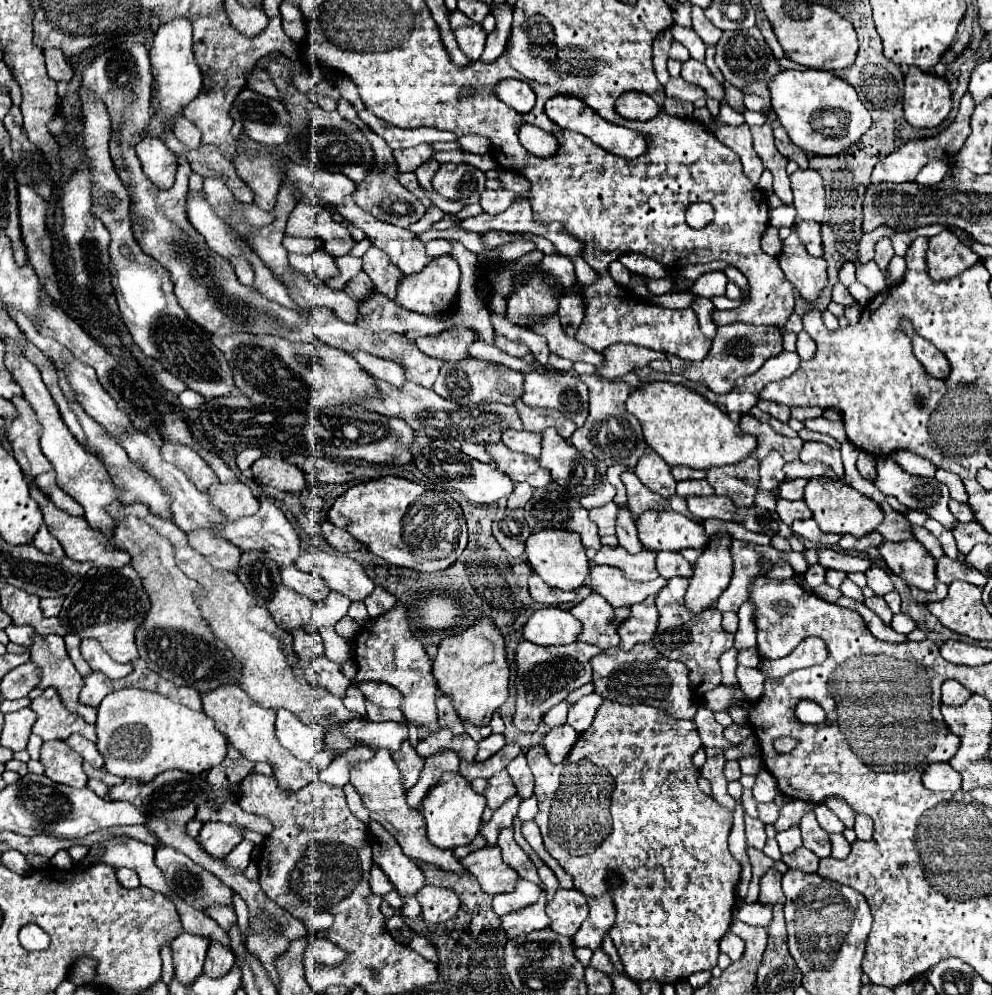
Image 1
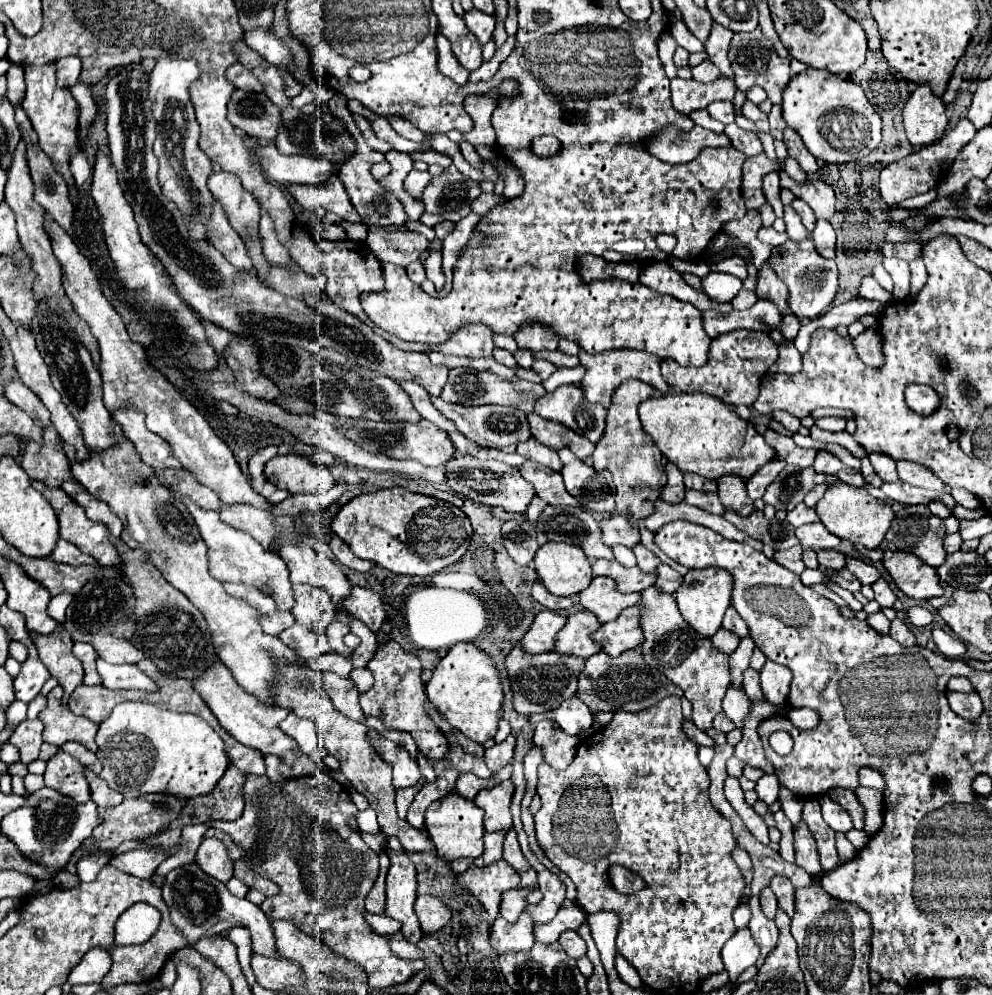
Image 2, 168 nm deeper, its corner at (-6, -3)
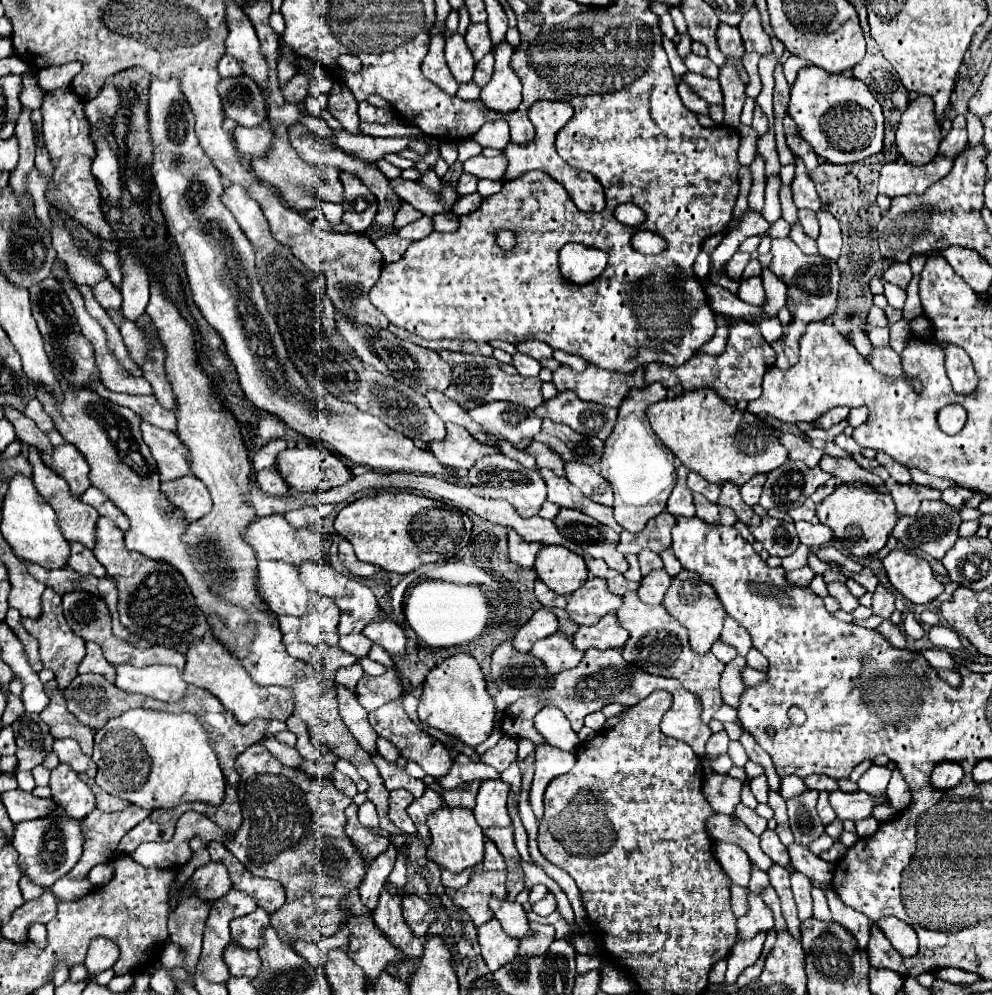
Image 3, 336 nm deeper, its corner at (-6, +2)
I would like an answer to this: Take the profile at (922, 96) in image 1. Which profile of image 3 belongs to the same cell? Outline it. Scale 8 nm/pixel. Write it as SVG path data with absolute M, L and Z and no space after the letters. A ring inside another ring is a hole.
M916 97L900 117L896 131L898 155L904 157L906 163L922 167L936 157L940 141L942 133L934 119L932 99Z

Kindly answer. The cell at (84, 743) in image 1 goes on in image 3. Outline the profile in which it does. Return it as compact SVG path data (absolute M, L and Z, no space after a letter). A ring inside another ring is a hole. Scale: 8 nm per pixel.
M58 739L58 741L54 741L54 753L58 755L60 763L70 765L76 773L86 773L88 777L96 775L94 761L80 751L80 745L74 739Z

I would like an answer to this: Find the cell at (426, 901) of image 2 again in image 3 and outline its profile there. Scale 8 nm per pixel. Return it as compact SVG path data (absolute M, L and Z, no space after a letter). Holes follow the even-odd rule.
M404 895L402 897L402 913L416 937L426 937L428 927L438 917L436 911L432 907L428 907L428 903L418 895Z

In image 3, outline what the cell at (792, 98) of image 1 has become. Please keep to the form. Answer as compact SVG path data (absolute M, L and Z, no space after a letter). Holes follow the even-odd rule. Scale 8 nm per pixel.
M814 65L800 69L798 79L792 85L788 113L796 121L804 141L810 143L816 155L828 163L850 165L882 151L882 107L870 93L870 89L854 77L830 75Z

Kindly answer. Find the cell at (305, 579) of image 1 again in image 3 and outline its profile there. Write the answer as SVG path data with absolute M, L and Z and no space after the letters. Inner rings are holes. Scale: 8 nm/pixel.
M318 595L312 613L308 617L302 617L302 627L298 641L310 643L310 645L328 645L336 647L338 645L338 619L340 619L340 609L330 597Z

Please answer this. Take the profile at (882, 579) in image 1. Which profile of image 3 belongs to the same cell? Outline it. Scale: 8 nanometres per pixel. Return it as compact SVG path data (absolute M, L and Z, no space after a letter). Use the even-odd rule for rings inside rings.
M878 585L872 601L872 615L890 619L892 613L894 613L894 595L884 585Z

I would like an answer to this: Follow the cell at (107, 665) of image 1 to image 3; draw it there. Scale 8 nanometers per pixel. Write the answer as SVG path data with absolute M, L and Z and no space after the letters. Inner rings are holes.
M118 665L116 673L116 685L120 689L128 693L142 693L168 703L182 701L188 689L174 665L152 665L144 669Z

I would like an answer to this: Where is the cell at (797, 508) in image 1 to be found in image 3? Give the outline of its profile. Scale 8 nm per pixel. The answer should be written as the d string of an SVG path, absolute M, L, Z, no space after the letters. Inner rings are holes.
M808 499L804 505L800 505L800 507L792 509L792 511L790 511L790 517L792 517L794 521L803 520L808 521L808 523L818 523L814 501L812 501L812 499Z

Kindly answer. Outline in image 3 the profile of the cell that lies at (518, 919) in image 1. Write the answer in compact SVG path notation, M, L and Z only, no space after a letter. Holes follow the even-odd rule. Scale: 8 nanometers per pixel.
M492 919L478 927L478 943L480 943L480 955L488 965L490 973L508 965L508 961L516 957L518 941L502 931L498 919Z

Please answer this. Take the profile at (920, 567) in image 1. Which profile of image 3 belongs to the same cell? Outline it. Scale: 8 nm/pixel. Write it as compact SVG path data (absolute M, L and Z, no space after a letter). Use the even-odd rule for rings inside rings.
M890 551L882 559L882 565L892 587L914 605L926 605L944 591L944 585L934 577L930 563L914 553Z

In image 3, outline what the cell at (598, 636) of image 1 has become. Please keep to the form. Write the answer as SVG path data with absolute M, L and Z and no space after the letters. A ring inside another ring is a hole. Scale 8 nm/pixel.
M560 631L554 633L554 637L536 641L530 653L546 665L548 673L554 675L572 669L572 665L578 665L580 657L584 655L584 653L576 653L576 649L572 649L572 639Z

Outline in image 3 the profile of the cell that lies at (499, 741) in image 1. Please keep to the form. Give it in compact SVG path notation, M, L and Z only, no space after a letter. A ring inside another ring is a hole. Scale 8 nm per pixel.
M502 737L502 739L496 743L496 747L488 749L488 751L480 757L480 761L486 763L486 765L492 765L496 771L502 773L504 769L508 769L510 763L516 761L516 751L518 751L518 743L512 741L510 737Z

